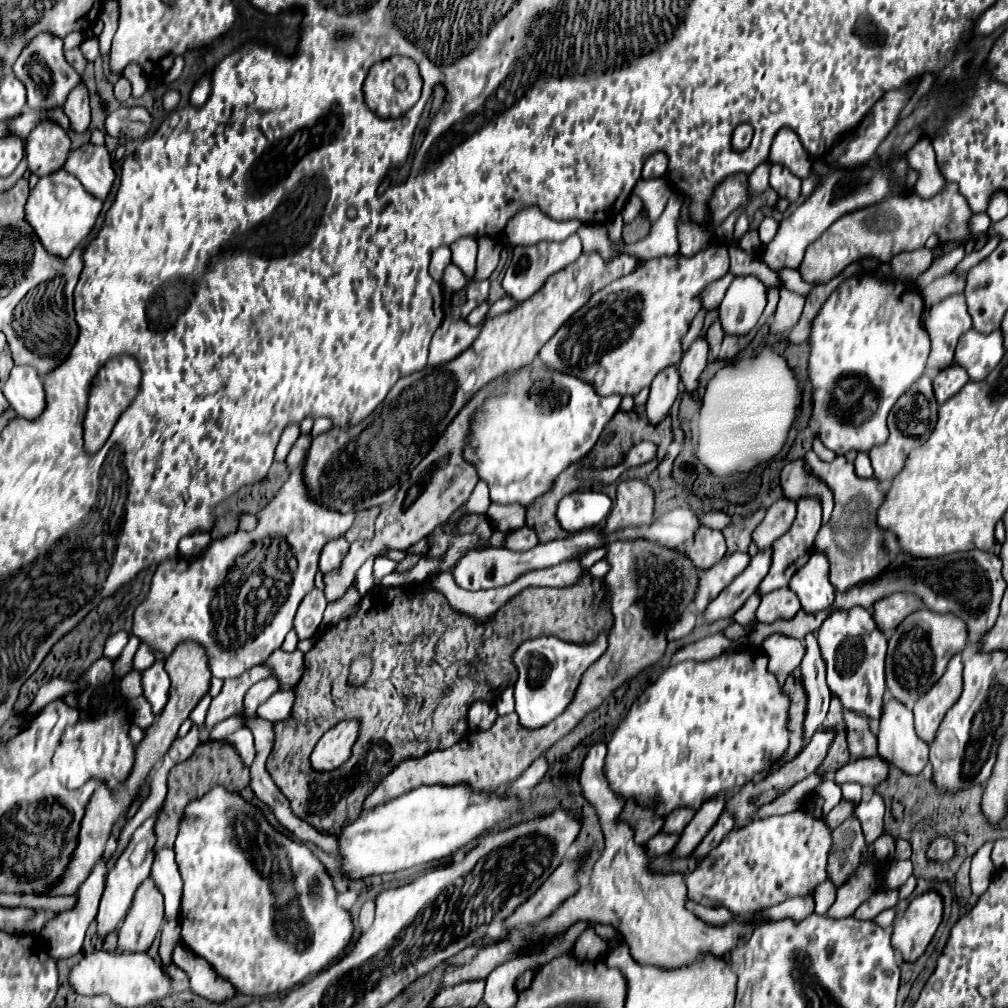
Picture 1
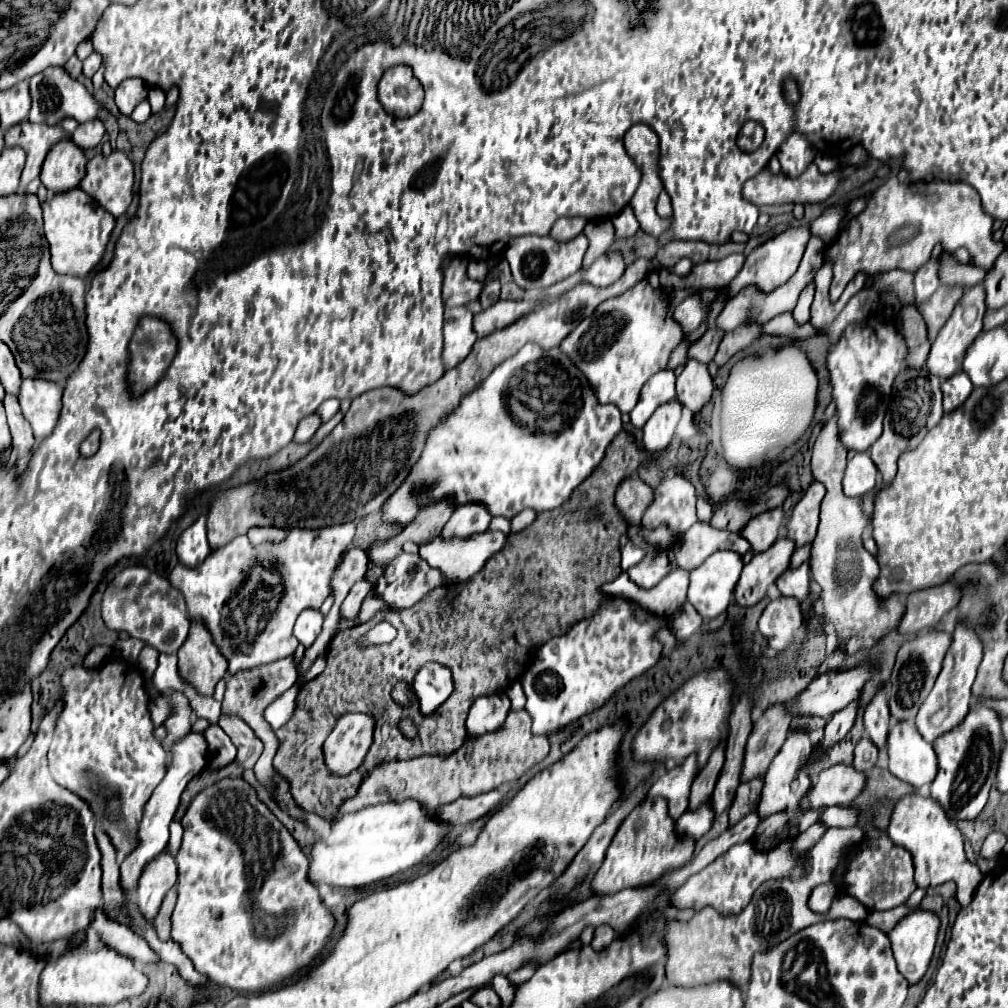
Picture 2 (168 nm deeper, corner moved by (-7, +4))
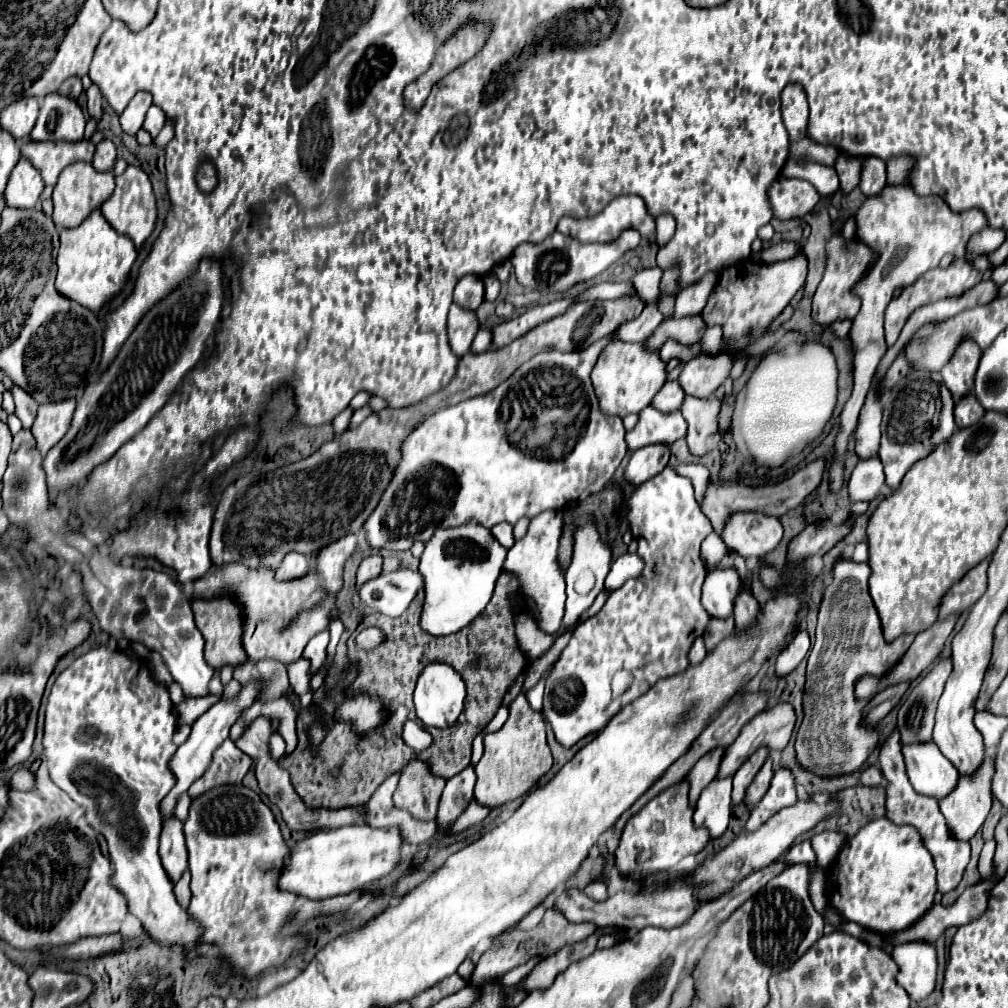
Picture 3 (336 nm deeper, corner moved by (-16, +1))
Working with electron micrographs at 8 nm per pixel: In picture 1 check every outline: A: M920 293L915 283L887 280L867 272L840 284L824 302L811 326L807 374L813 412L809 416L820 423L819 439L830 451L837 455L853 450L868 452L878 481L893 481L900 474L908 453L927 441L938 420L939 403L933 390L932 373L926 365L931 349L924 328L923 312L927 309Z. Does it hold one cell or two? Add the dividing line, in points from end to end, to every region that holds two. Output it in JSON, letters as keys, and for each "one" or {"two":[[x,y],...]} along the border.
{"A":{"two":[[928,372],[895,401],[886,418],[887,438],[868,452]]}}

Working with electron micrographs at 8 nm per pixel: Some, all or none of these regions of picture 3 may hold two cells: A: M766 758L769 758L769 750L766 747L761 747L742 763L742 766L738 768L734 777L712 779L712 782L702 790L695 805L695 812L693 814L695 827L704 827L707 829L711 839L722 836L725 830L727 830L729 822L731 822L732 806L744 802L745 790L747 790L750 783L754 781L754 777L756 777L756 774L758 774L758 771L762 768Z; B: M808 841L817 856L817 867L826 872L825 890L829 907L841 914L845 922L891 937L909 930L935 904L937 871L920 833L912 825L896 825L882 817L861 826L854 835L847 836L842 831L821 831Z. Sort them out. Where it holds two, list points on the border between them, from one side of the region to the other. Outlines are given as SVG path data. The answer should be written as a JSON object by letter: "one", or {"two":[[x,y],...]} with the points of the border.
{"A":{"two":[[733,777],[730,792],[730,803],[732,805]]},"B":{"two":[[848,836],[836,854],[825,871]]}}

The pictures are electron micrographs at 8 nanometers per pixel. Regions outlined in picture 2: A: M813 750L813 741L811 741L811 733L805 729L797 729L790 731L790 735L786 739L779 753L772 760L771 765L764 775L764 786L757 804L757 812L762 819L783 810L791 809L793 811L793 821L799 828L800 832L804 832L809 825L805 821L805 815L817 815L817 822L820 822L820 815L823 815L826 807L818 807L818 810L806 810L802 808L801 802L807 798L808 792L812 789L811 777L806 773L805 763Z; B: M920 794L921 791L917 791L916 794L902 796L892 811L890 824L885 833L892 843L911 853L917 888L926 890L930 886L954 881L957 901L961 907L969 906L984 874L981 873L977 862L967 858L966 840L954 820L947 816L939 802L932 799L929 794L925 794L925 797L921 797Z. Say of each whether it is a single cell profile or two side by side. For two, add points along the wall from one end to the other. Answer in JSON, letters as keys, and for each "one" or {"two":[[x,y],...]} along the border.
{"A":"one","B":"one"}

